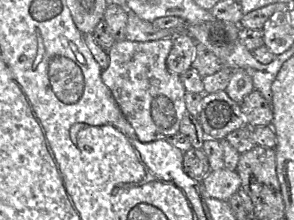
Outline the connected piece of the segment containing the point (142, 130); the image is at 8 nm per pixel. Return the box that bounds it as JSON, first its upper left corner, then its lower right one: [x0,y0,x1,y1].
[101,38,186,142]

